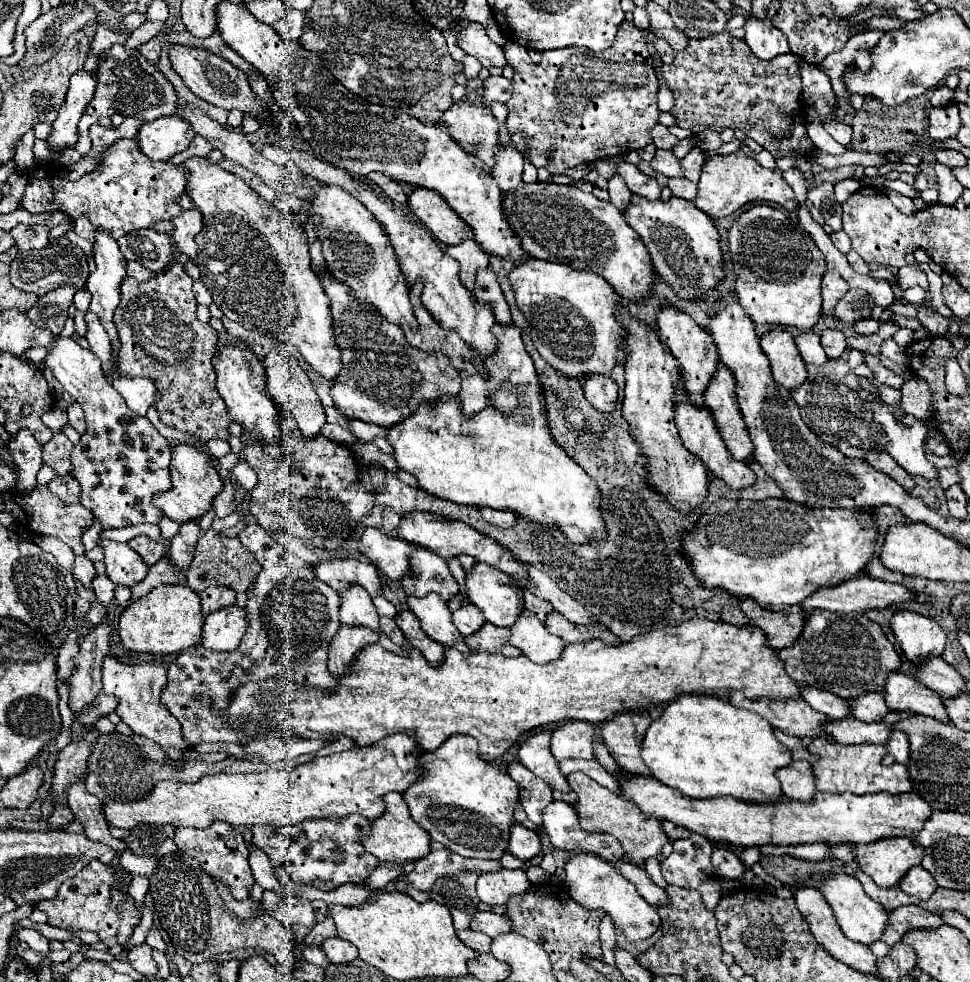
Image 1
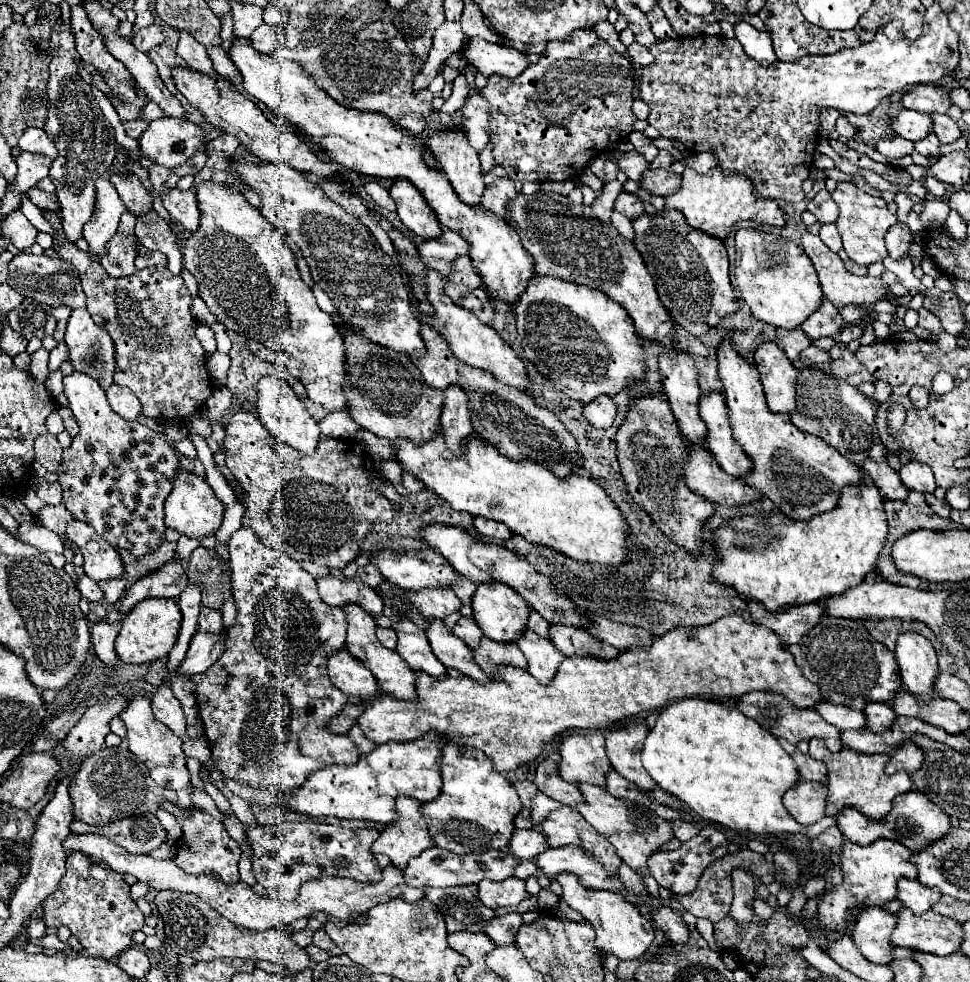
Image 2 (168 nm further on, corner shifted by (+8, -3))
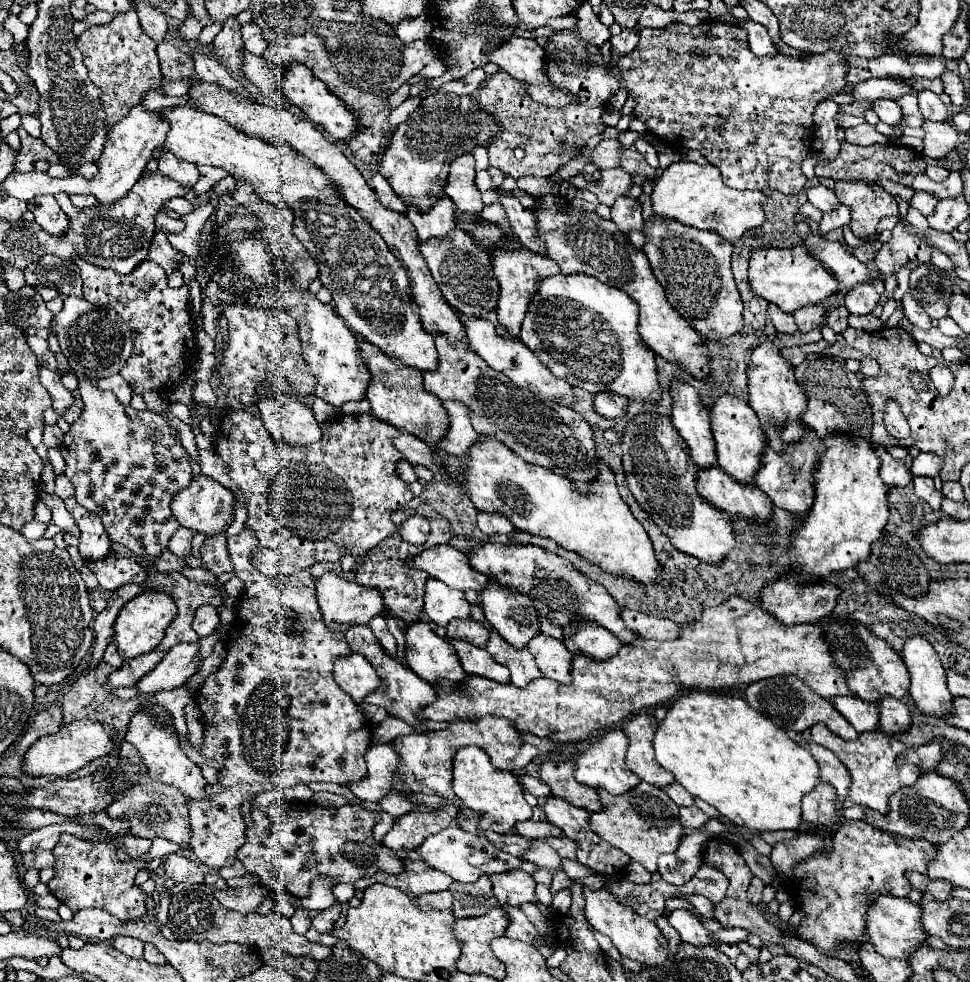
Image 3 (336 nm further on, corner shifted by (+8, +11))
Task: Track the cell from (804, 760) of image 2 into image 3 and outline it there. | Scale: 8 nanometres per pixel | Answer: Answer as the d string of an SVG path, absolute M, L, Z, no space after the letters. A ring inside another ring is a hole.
M809 742L807 750L821 766L821 782L831 784L837 790L839 800L843 802L847 798L847 792L851 786L851 776L849 776L849 770L845 768L845 764L831 750L827 750L815 742Z

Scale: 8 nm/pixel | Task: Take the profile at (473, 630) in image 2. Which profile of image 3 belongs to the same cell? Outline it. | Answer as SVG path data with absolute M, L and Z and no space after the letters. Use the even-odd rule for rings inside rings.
M455 620L455 624L447 626L449 640L465 640L473 646L485 648L489 640L489 630L475 620Z

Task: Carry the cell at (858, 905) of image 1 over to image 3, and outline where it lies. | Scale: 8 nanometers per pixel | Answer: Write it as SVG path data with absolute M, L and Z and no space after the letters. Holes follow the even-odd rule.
M879 896L867 914L867 938L873 942L875 950L885 958L909 960L913 952L929 938L925 928L921 926L921 908L905 898Z

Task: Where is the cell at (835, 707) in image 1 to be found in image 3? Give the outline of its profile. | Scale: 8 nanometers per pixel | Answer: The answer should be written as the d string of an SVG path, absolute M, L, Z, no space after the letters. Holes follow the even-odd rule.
M839 696L833 698L835 708L853 724L853 728L861 732L873 732L879 726L879 708L877 704L867 704L857 696Z

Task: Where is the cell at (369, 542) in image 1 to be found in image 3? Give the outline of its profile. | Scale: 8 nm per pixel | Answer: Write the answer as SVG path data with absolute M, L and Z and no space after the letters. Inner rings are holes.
M433 546L423 550L417 558L407 560L409 566L425 570L433 578L445 582L451 588L457 588L461 592L467 590L483 590L489 582L487 576L471 568L467 556L459 552L453 546Z

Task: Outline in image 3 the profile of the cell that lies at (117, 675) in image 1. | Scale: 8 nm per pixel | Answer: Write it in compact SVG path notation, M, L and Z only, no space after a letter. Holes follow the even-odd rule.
M147 706L147 708L141 708L129 722L129 730L127 730L127 736L125 740L131 742L139 754L143 756L143 762L147 764L149 768L149 776L167 784L167 786L175 786L179 788L187 798L193 798L193 800L201 800L201 802L207 802L209 800L209 794L205 792L205 786L207 786L207 780L201 776L201 770L181 752L179 748L179 742L177 742L177 734L173 728L161 728L161 726L155 726L151 722L151 714L163 714L167 716L169 712L165 708L159 708L159 706Z

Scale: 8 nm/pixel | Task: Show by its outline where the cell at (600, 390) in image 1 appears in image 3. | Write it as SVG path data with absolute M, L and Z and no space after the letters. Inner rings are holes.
M601 392L599 396L595 396L595 410L603 416L603 418L623 418L627 414L627 398L623 396L611 396L609 392Z

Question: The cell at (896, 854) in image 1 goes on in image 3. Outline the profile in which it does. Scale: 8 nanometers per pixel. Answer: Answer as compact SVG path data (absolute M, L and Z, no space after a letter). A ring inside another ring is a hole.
M845 820L837 832L833 834L833 848L831 852L809 856L793 866L793 874L789 880L781 880L783 890L789 892L795 910L803 914L801 924L795 930L795 936L803 942L817 946L823 952L835 950L845 942L859 942L865 934L865 916L869 908L871 894L889 894L897 898L907 898L913 890L911 882L907 880L905 872L927 872L927 864L935 860L935 846L927 840L909 840L909 838L895 838L891 834L883 834L881 830L873 828L863 820Z

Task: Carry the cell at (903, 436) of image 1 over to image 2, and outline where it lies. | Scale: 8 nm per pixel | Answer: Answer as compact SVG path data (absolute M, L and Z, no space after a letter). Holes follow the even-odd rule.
M913 460L913 462L903 464L899 470L899 476L909 490L919 490L925 494L925 492L935 492L935 488L937 488L933 472L925 462Z

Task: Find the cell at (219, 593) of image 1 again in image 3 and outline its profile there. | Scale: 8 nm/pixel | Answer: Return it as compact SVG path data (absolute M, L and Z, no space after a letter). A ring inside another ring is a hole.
M203 606L203 608L199 608L199 612L195 614L195 620L193 620L193 630L199 636L209 636L209 634L215 632L217 626L219 626L217 608L215 606Z

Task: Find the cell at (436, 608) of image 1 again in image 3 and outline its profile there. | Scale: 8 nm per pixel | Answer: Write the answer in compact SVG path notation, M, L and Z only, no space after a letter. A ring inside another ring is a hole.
M449 640L449 642L455 646L461 666L469 676L483 676L483 678L495 680L499 684L509 684L509 670L505 666L497 664L489 656L487 650L475 648L471 644L463 644L461 640Z

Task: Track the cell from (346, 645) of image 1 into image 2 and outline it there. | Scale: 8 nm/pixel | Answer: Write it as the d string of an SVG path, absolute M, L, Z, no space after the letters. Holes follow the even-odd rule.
M347 648L337 650L327 662L331 682L349 698L371 698L379 686L363 662L357 662Z

